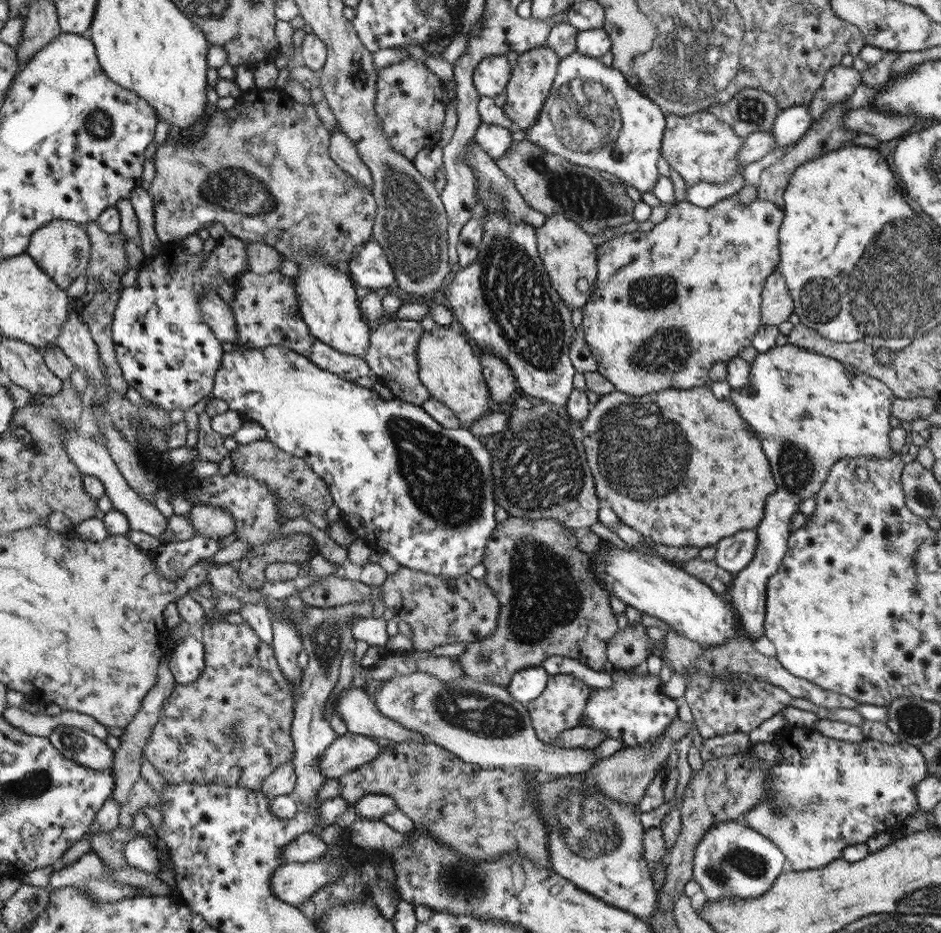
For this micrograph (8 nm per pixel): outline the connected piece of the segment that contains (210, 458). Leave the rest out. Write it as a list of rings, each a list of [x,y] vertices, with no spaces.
[[[202,412],[199,414],[198,444],[195,448],[198,450],[199,460],[207,462],[220,462],[229,457],[229,451],[224,447],[225,437],[212,430],[211,417]]]

